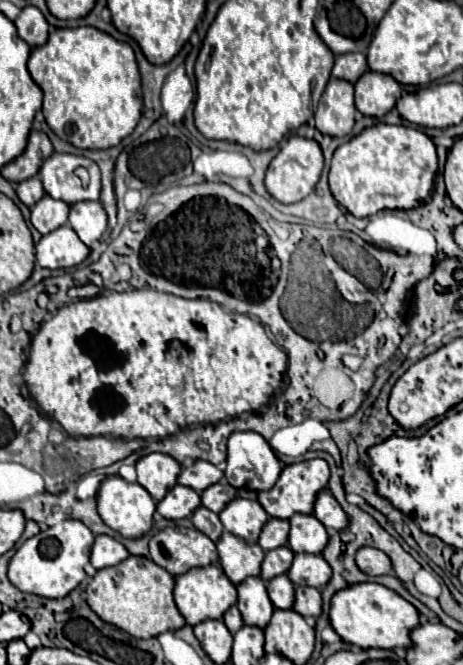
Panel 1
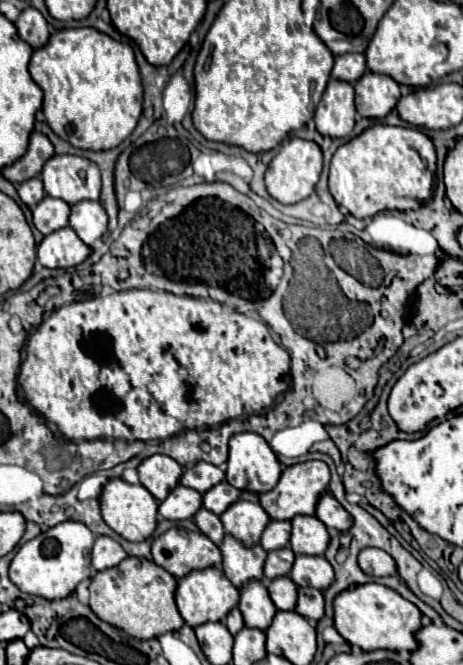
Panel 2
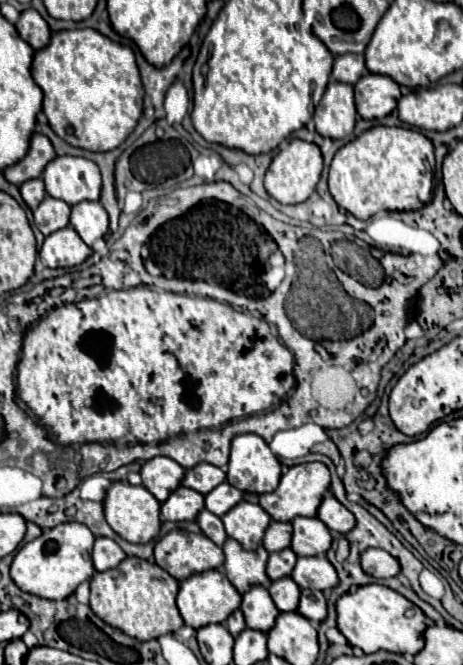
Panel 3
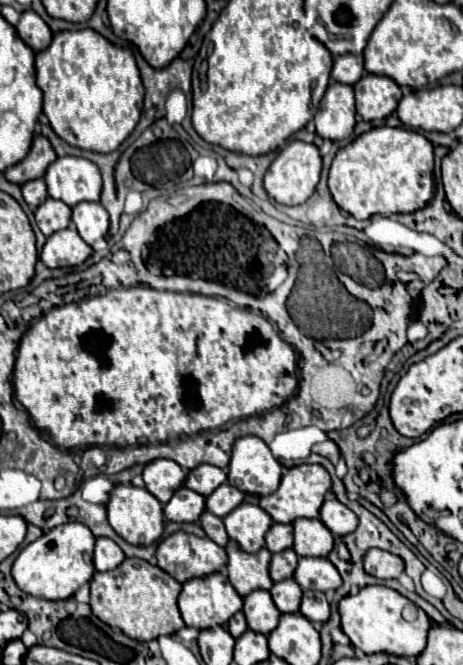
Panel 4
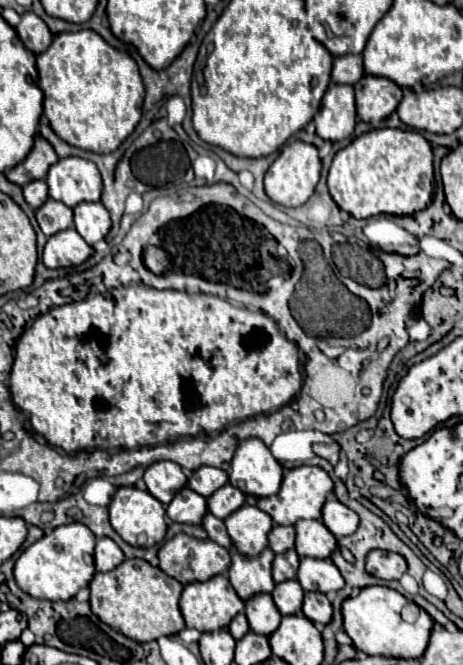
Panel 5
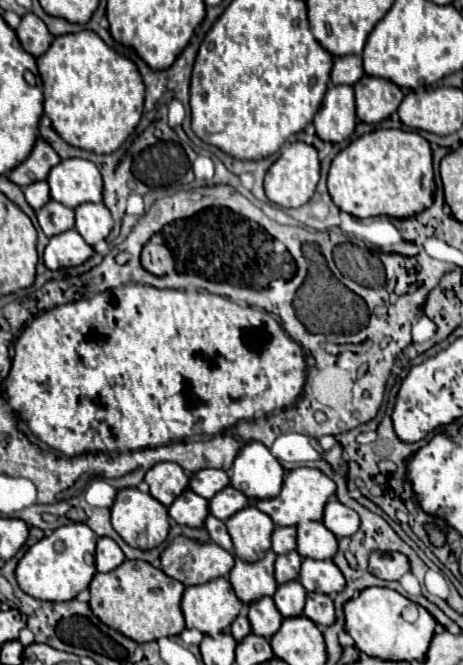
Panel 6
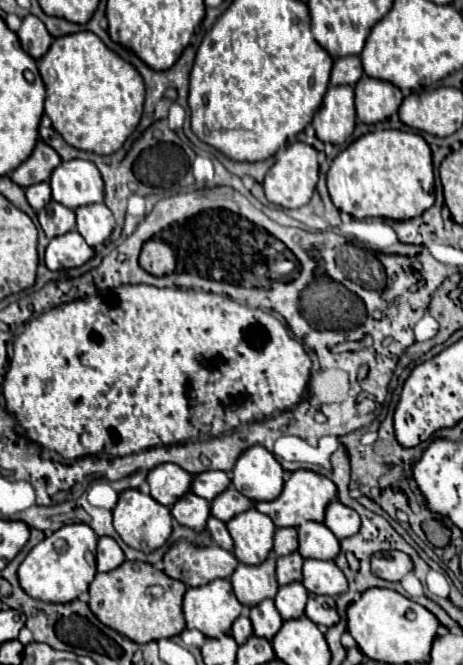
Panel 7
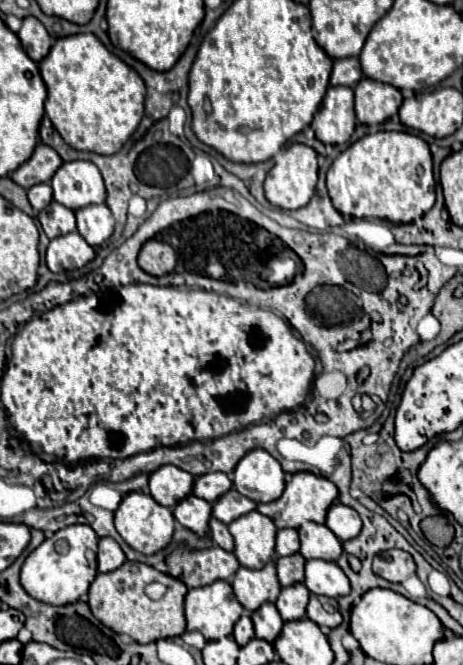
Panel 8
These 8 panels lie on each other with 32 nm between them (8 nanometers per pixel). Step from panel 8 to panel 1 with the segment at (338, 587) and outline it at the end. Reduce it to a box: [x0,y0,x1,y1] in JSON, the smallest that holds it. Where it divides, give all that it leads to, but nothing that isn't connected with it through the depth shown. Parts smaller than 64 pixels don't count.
[286,552,332,588]

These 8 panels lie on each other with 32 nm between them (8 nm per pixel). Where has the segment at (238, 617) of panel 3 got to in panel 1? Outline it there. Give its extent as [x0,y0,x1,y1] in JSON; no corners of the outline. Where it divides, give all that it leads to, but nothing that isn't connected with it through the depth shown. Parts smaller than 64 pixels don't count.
[224,606,242,632]

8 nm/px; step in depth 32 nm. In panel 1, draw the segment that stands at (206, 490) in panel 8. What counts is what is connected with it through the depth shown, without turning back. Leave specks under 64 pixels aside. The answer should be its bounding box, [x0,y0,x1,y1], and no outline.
[178,460,224,492]

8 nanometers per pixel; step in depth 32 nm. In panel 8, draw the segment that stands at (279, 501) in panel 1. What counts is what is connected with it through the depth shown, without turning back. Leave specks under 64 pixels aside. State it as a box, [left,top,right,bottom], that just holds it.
[258,472,338,528]

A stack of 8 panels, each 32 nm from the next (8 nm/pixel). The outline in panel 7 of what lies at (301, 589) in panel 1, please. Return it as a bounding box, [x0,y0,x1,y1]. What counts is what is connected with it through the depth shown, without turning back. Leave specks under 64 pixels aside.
[306,594,338,626]

